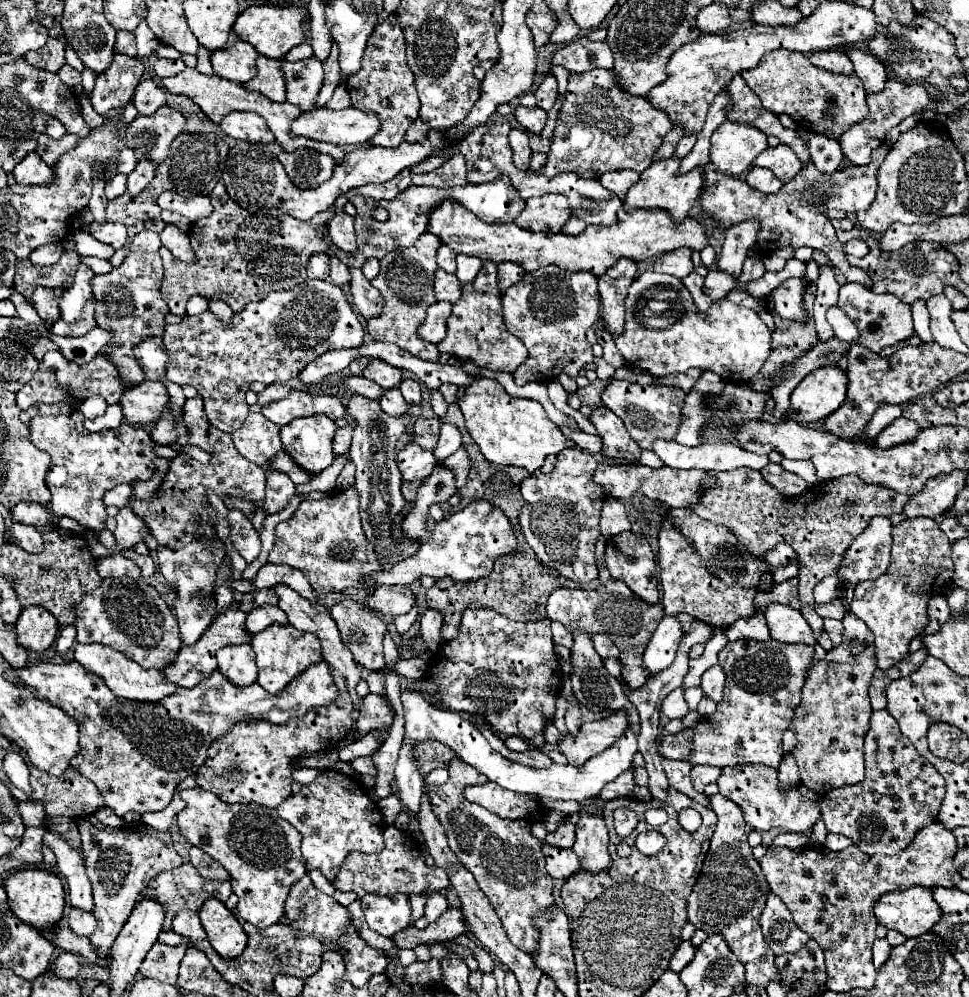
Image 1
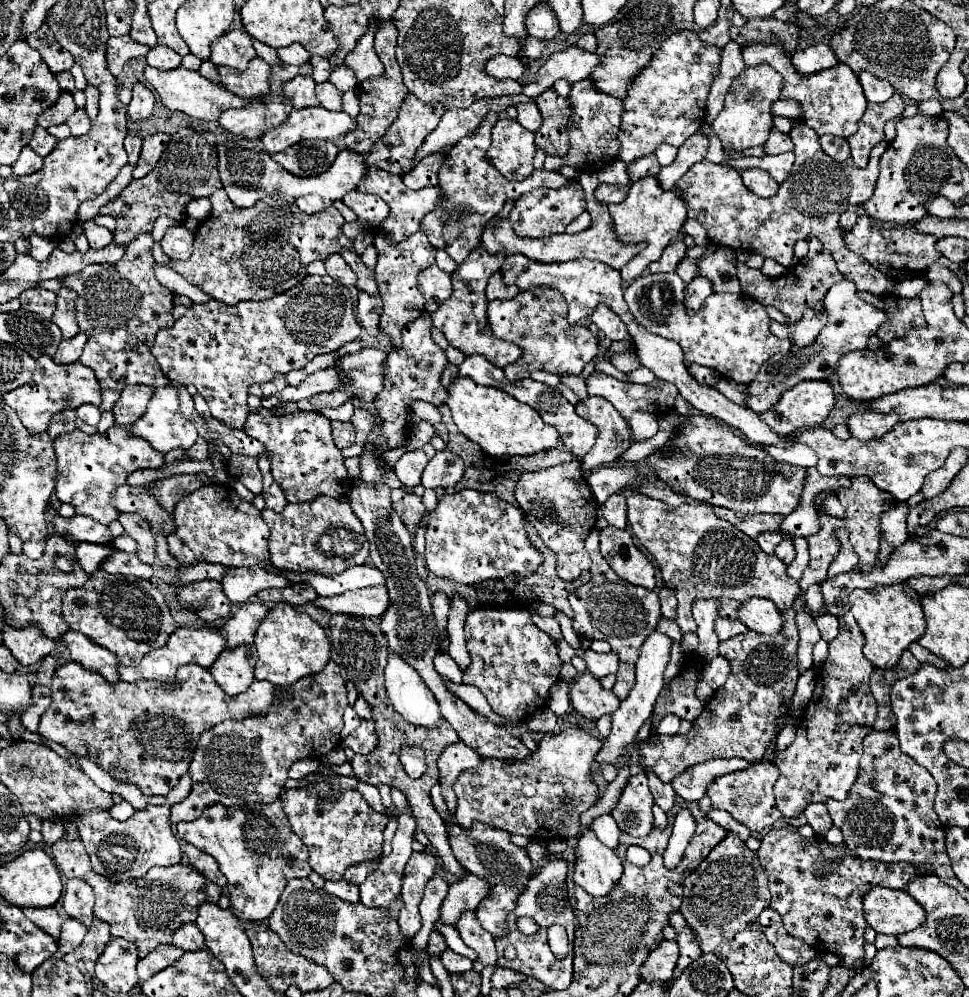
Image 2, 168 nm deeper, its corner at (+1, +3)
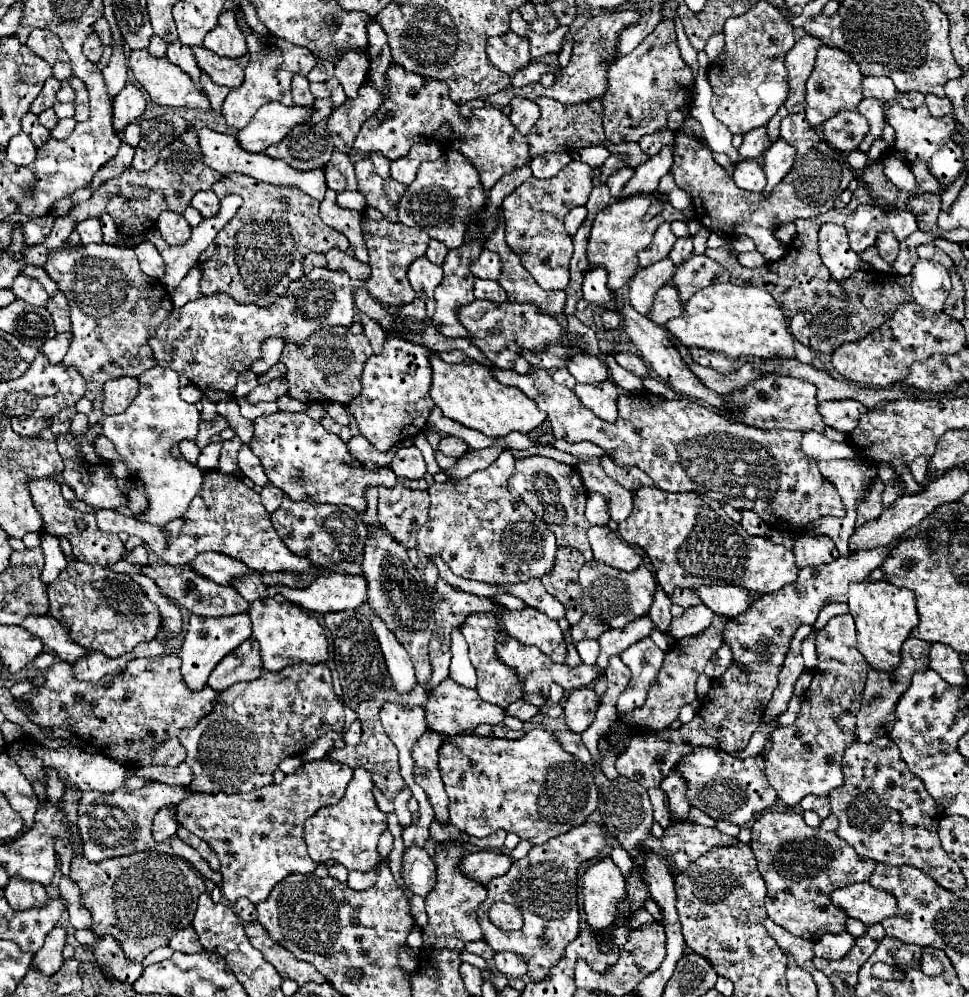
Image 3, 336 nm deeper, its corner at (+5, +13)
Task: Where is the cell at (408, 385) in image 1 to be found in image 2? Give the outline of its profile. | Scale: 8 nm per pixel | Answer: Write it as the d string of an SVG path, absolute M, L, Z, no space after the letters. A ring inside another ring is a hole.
M414 401L414 403L412 403L412 413L418 415L420 419L432 423L432 425L440 421L440 413L438 413L438 409L436 409L434 405L426 403L426 401Z

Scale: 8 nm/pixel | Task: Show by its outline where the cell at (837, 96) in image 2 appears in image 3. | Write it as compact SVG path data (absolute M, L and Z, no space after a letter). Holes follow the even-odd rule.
M822 45L818 49L814 71L806 83L806 89L808 89L806 119L810 125L820 125L820 123L828 121L830 117L834 117L842 109L858 107L858 103L862 101L862 73L860 73L858 65L852 61L852 57L848 57L848 53L844 53L836 47Z

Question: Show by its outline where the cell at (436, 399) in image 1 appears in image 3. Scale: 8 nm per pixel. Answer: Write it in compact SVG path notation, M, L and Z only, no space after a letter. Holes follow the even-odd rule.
M388 335L378 357L370 357L360 375L362 391L348 403L348 411L358 423L360 435L378 451L388 451L394 443L416 437L426 429L426 421L434 403L430 401L430 351L424 345L408 345Z

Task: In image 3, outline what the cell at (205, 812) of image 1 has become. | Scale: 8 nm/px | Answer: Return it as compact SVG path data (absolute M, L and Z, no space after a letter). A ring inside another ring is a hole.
M328 759L310 761L296 773L286 775L278 785L266 785L250 793L198 793L186 797L176 805L178 821L204 839L222 863L222 893L234 903L238 897L246 897L252 903L260 903L268 897L272 887L292 873L310 875L318 863L306 853L304 821L312 817L320 807L334 805L342 799L352 769Z

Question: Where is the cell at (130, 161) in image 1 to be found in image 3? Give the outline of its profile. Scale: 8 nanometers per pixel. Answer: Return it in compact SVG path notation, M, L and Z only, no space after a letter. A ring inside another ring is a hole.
M138 123L128 125L128 127L122 131L122 137L124 137L124 141L126 141L128 145L136 147L138 141L140 141L140 125L138 125Z

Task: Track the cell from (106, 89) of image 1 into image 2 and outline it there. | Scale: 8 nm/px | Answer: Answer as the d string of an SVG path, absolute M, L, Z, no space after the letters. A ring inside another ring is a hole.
M88 85L84 89L84 93L86 93L86 113L88 113L90 119L94 119L96 111L98 111L98 97L100 97L100 93L98 93L98 89L94 85Z

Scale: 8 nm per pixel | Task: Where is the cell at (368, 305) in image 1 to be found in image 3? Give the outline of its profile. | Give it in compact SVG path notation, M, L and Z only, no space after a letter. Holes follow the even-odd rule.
M360 313L360 323L364 327L364 335L368 337L368 341L370 341L372 349L374 349L374 355L378 355L382 351L382 345L384 345L384 331L372 319L364 317L364 313Z

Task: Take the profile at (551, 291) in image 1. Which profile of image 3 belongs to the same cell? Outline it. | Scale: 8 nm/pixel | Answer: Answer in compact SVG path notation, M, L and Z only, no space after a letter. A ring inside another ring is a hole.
M472 301L470 305L460 307L458 319L470 333L472 345L476 345L498 369L512 369L512 363L520 355L520 349L544 351L546 341L566 343L566 331L562 329L562 325L556 319L540 313L540 309L536 309L536 305L530 303L488 305L488 301Z

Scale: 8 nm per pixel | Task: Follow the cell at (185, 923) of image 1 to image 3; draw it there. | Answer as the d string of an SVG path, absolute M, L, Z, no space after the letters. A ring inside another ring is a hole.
M192 927L188 929L182 929L180 933L176 933L170 941L170 947L174 951L180 951L180 953L202 953L202 945L198 943L198 937L196 937L196 931Z

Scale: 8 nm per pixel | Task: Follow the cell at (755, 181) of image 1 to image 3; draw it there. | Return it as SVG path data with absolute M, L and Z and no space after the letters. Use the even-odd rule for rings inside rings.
M740 161L734 169L734 183L744 191L762 191L766 187L766 175L756 161Z

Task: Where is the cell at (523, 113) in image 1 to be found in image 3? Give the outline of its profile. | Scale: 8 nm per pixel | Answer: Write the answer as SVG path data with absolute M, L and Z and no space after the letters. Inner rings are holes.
M514 97L512 103L512 113L510 113L510 123L516 127L516 131L520 135L528 135L528 131L536 125L540 113L538 113L538 105L534 101L522 99L522 97Z

